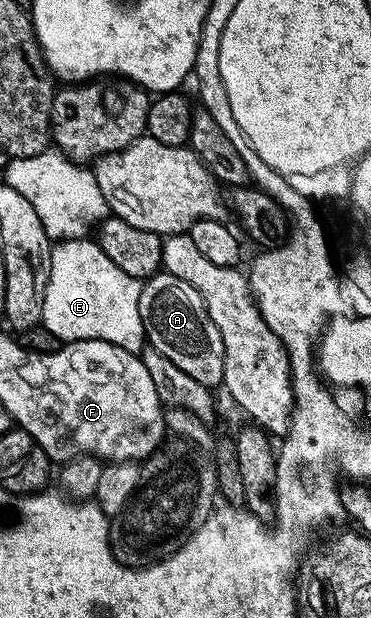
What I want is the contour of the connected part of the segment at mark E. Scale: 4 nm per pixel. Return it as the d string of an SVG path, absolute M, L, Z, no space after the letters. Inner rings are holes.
M90 238L57 241L51 252L50 280L43 298L41 325L62 342L100 339L137 355L146 339L141 322L141 279L118 268Z

